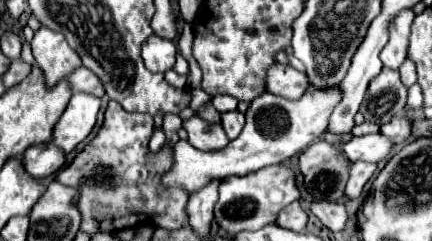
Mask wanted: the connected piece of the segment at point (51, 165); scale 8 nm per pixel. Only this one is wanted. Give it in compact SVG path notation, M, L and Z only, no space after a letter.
M52 143L32 145L22 155L22 165L34 179L46 179L64 165L64 153L60 153Z

